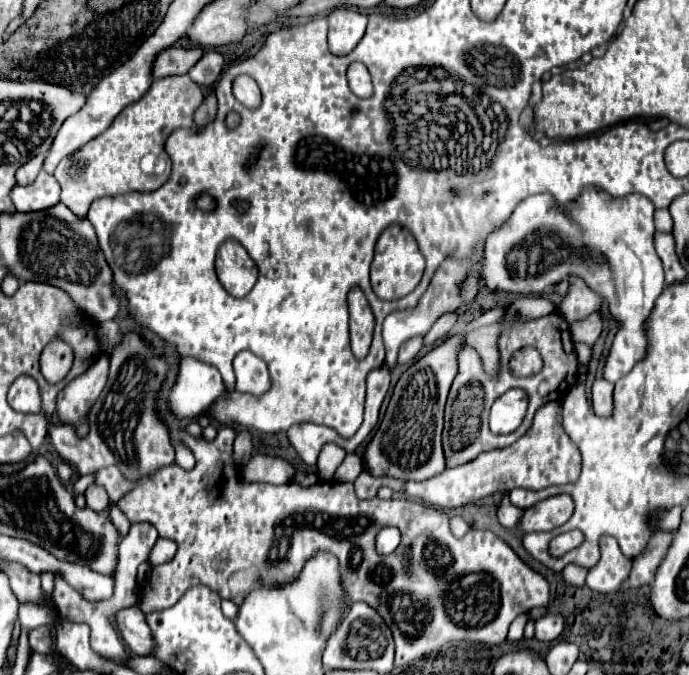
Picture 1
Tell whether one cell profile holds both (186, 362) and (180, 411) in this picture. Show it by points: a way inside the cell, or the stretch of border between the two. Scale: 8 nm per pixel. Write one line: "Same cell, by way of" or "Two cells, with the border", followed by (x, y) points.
Same cell, by way of (190, 387)

